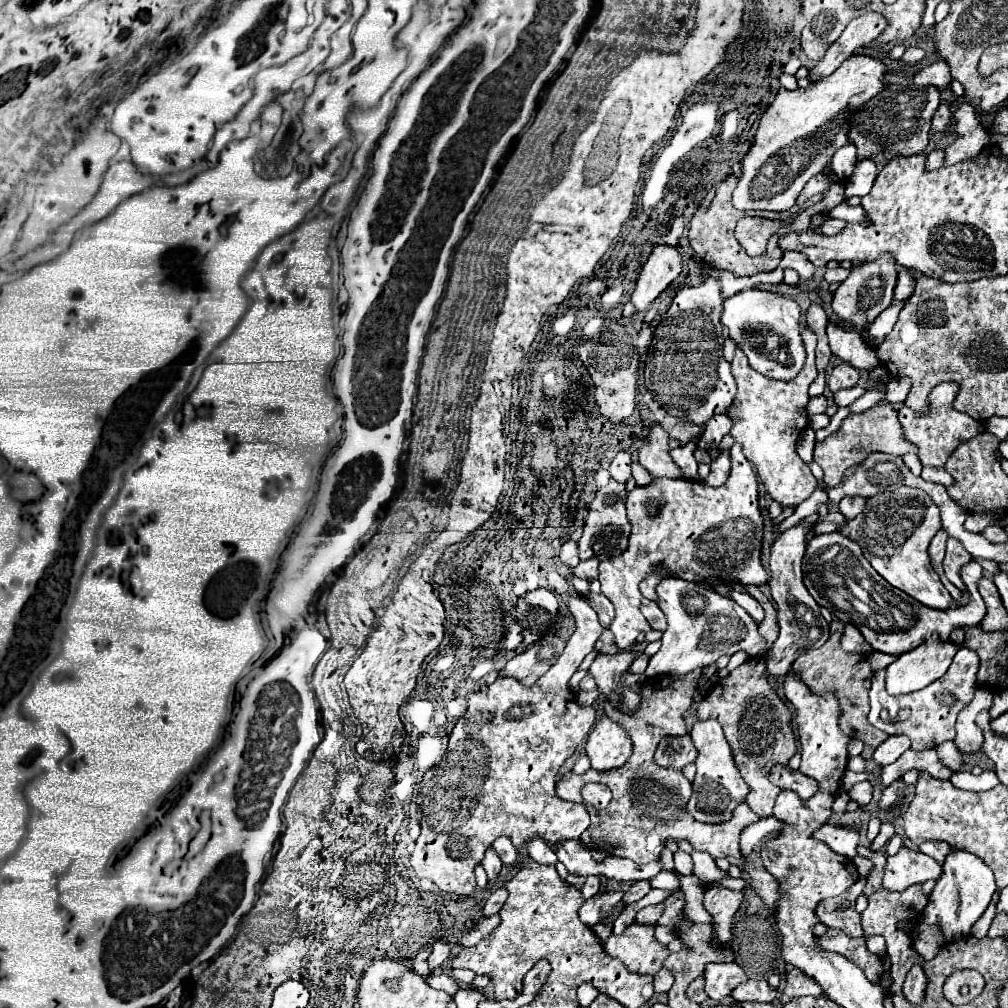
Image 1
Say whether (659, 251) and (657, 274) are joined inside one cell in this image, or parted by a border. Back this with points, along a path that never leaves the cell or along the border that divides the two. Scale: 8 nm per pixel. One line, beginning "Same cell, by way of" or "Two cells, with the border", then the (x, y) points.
Same cell, by way of (659, 263)

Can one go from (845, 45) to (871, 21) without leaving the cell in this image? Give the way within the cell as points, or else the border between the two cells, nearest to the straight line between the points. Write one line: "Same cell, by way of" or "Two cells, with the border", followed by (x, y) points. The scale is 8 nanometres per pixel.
Same cell, by way of (848, 43)

